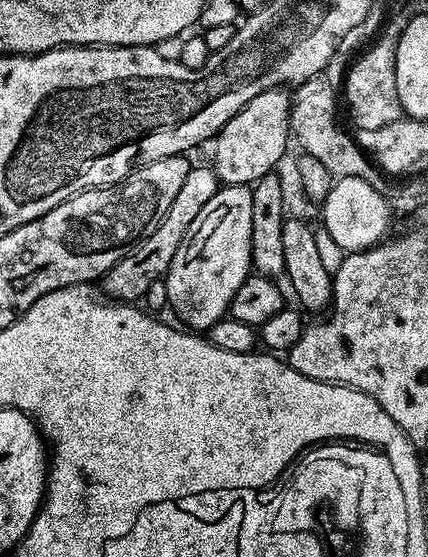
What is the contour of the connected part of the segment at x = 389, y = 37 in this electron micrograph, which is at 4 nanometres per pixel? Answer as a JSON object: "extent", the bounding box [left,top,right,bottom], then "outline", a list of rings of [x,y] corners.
{"extent":[343,22,403,131],"outline":[[[389,22],[385,26],[385,31],[381,34],[381,39],[378,40],[377,43],[374,44],[373,47],[370,48],[369,51],[366,52],[365,55],[362,56],[361,59],[358,60],[357,63],[354,64],[353,67],[349,70],[349,75],[345,78],[345,94],[343,90],[343,98],[349,101],[349,114],[353,117],[353,122],[357,125],[356,129],[358,131],[362,130],[374,130],[375,128],[387,128],[387,124],[395,124],[395,120],[399,120],[403,117],[403,111],[401,109],[401,101],[399,100],[399,96],[397,95],[397,89],[395,88],[395,60],[397,59],[397,45],[399,44],[399,40],[401,39],[401,27],[402,23],[398,22]]]}

